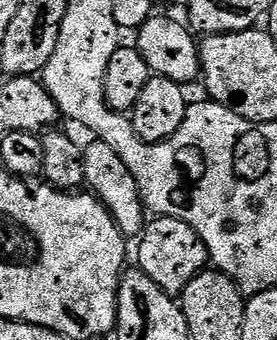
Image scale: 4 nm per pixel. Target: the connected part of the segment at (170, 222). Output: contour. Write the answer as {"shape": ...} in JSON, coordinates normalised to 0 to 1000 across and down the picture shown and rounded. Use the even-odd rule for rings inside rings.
{"shape":[[[552,635],[523,659],[498,718],[505,724],[495,732],[487,724],[484,756],[505,765],[495,768],[502,791],[542,821],[556,821],[556,832],[570,832],[570,844],[585,844],[585,856],[610,862],[625,879],[646,876],[668,844],[758,779],[744,715],[729,715],[715,679],[700,679],[700,668],[686,668],[686,656],[657,644]]]}

